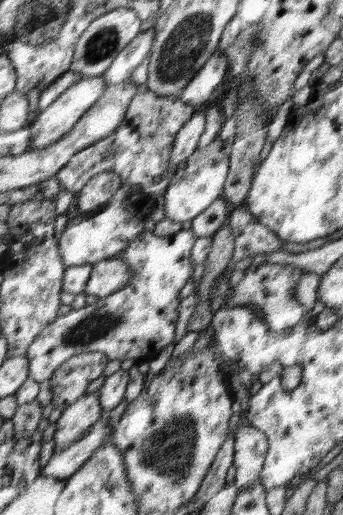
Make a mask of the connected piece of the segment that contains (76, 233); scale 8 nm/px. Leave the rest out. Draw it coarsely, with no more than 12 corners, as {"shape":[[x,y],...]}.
{"shape":[[117,190],[96,217],[70,220],[59,240],[67,268],[119,256],[154,203]]}

